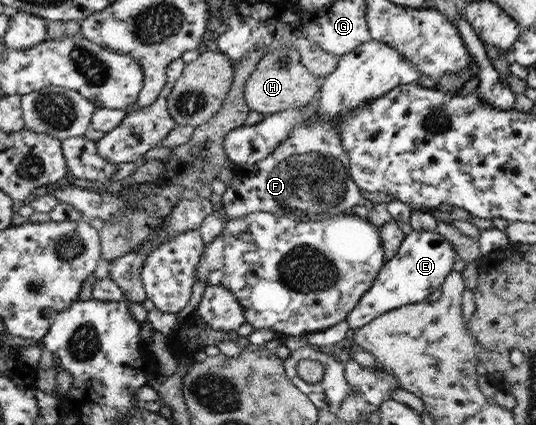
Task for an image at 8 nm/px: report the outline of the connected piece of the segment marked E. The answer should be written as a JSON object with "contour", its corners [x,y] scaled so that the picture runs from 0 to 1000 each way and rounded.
{"contour":[[[772,544],[757,553],[741,593],[716,619],[700,664],[677,696],[670,715],[651,734],[647,758],[653,772],[674,772],[703,744],[737,729],[756,715],[774,715],[799,706],[800,694],[823,680],[836,645],[847,640],[849,586],[815,546]]]}

